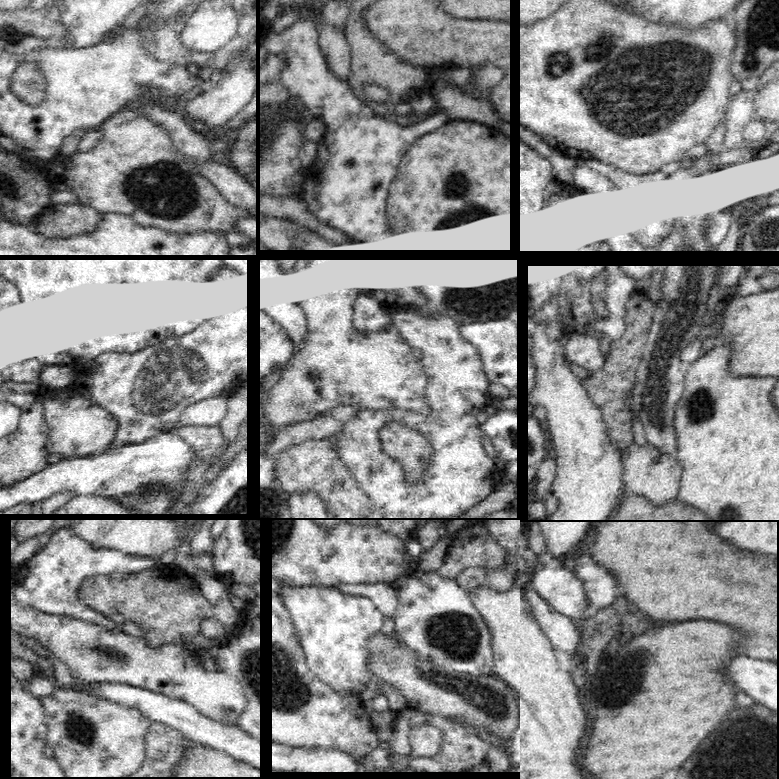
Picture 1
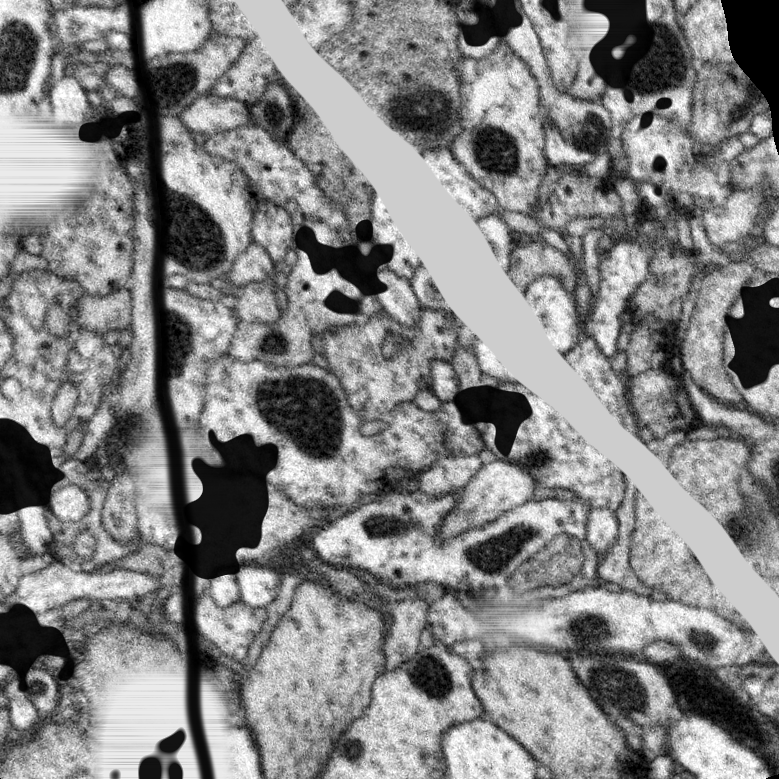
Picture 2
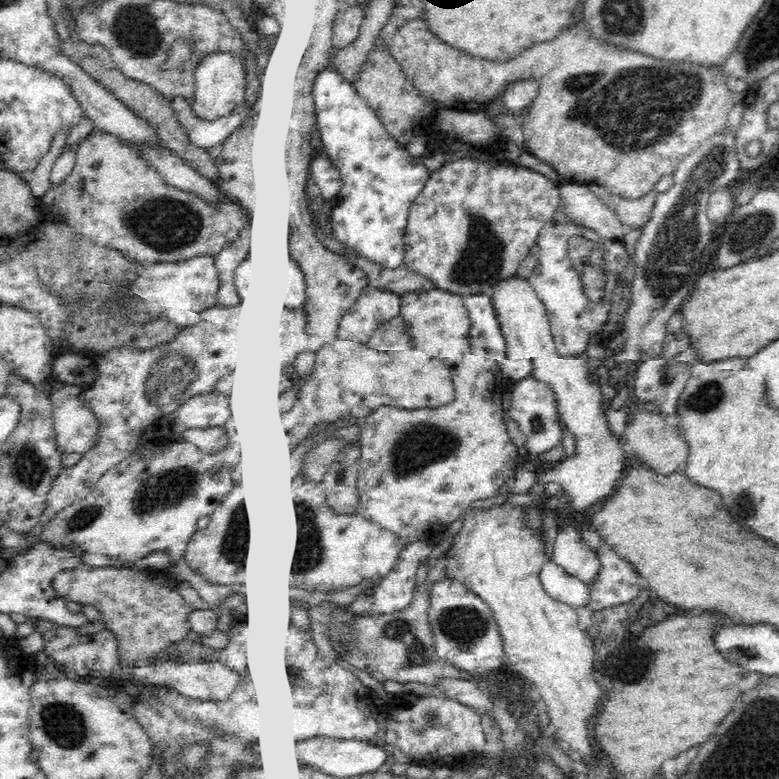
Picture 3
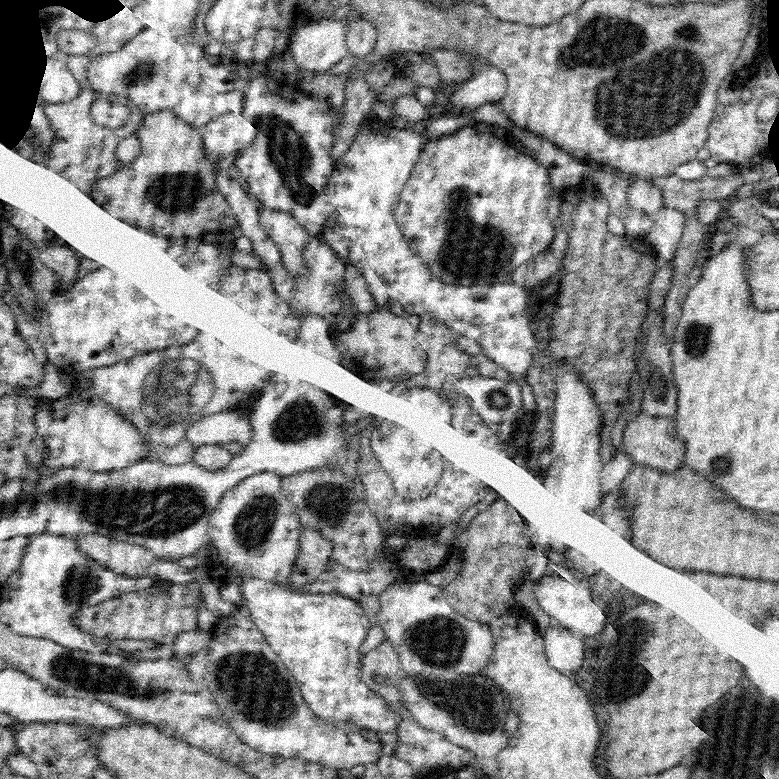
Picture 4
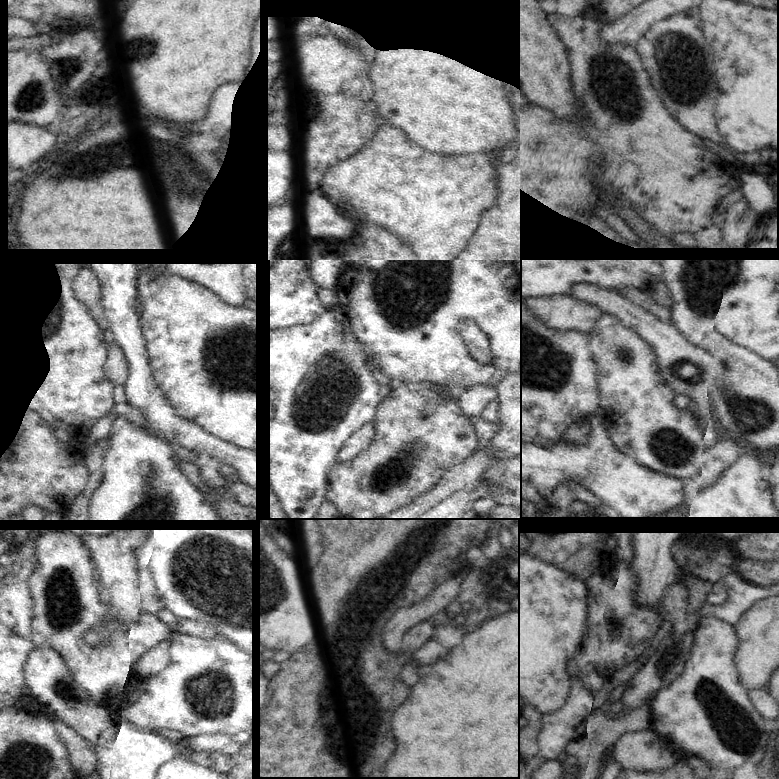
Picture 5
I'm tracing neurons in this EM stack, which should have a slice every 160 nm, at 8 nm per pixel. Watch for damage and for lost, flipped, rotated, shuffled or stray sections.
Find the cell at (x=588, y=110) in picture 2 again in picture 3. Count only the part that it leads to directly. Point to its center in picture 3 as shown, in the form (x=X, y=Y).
(x=203, y=134)

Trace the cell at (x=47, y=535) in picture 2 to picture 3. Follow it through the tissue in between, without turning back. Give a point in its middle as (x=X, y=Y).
(x=341, y=759)

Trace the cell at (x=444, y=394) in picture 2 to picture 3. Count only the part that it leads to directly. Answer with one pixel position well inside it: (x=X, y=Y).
(x=374, y=307)

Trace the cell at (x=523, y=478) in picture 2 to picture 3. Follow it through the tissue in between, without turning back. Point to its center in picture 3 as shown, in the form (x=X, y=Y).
(x=522, y=319)

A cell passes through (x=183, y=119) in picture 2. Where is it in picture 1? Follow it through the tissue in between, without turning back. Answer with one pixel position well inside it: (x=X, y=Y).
(x=80, y=429)

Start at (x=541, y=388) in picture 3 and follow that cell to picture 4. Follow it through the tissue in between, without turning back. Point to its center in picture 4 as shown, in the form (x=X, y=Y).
(x=494, y=401)

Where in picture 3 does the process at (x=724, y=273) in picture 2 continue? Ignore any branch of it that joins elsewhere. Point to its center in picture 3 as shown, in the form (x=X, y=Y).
(x=615, y=121)

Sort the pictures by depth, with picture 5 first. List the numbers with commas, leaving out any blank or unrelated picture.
5, 4, 1, 3, 2

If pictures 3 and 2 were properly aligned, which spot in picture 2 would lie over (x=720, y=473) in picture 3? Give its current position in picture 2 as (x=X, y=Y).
(x=383, y=715)

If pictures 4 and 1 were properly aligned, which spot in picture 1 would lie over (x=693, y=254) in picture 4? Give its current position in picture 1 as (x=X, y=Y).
(x=703, y=310)

